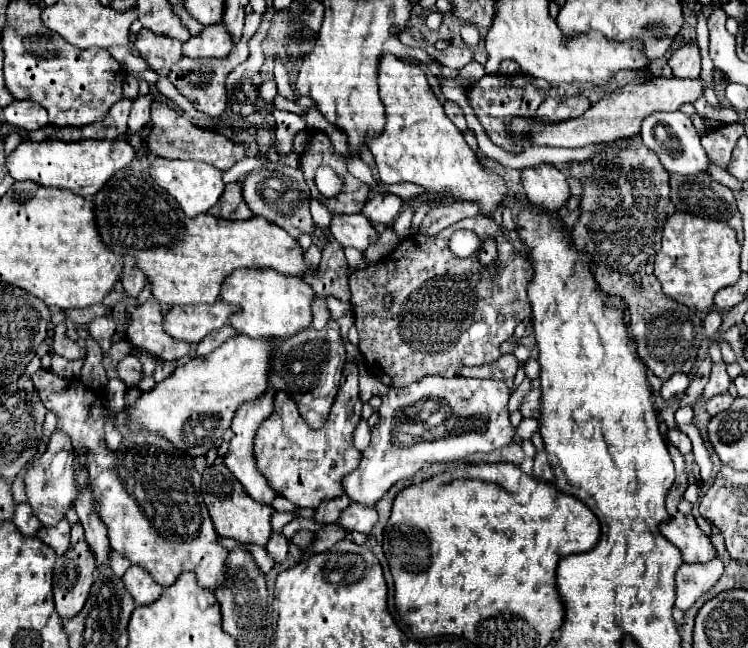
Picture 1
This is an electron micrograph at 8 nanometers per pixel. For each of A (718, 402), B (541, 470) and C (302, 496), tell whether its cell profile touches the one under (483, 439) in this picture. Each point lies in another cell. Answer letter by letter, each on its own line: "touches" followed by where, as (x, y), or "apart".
A: apart
B: apart
C: touches (350, 473)

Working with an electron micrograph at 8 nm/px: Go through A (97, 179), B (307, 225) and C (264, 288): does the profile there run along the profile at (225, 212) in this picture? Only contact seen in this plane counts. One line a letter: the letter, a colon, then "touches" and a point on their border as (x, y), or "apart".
A: apart
B: touches (245, 200)
C: apart

